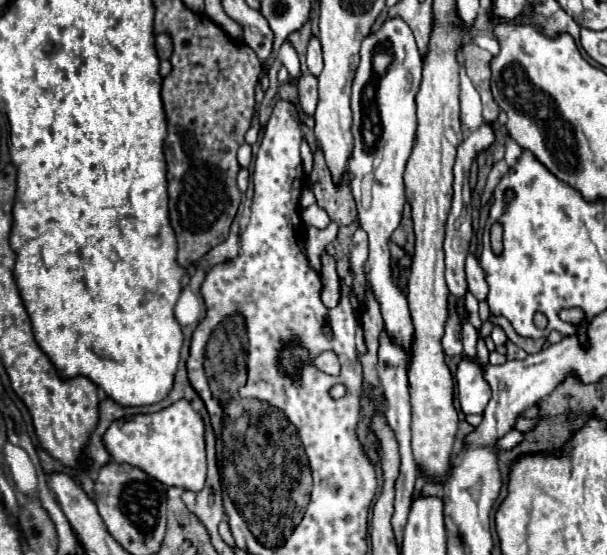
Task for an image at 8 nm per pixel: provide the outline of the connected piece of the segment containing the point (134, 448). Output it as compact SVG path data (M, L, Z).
M176 401L170 407L150 413L150 415L136 415L128 421L114 421L104 435L104 445L116 463L128 463L134 467L144 469L150 477L156 477L166 487L182 487L188 491L200 491L206 481L206 443L204 443L204 421L198 411L192 409L190 401Z

